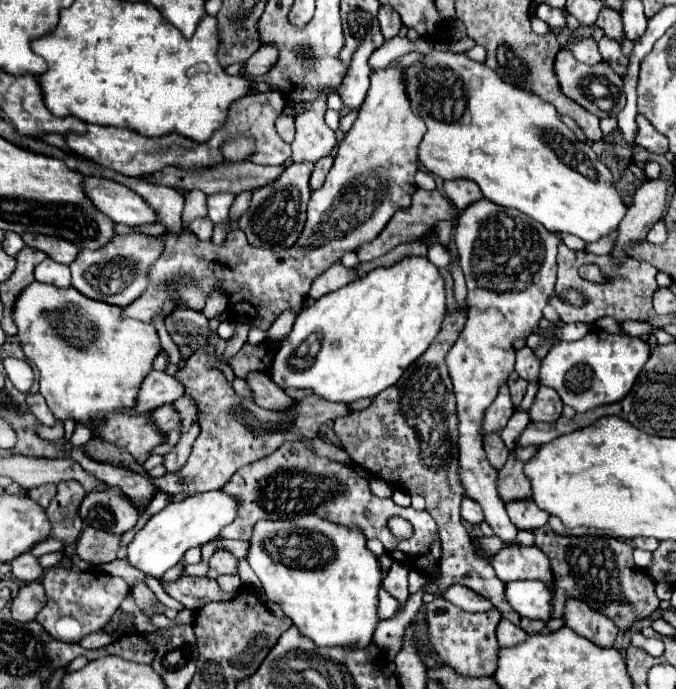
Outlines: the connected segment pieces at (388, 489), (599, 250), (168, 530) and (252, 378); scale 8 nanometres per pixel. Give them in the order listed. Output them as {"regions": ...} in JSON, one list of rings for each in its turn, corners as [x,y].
{"regions":[[[[373,477],[373,479],[369,481],[369,485],[371,485],[373,495],[377,495],[377,497],[393,497],[395,485],[391,485],[391,483],[383,481],[383,479],[377,479],[377,477]]],[[[617,229],[611,233],[611,235],[605,235],[603,239],[599,241],[593,241],[593,243],[587,243],[587,251],[589,253],[595,253],[595,255],[607,255],[613,251],[613,241],[617,239]]],[[[207,491],[207,493],[195,493],[183,499],[181,503],[171,503],[157,515],[153,515],[141,531],[133,537],[133,541],[127,545],[127,563],[143,575],[161,579],[167,569],[177,565],[187,549],[201,547],[207,541],[215,539],[221,527],[229,525],[233,521],[233,515],[237,515],[237,501],[233,497],[225,495],[223,491]]],[[[249,373],[245,377],[253,401],[263,409],[285,409],[285,405],[293,405],[293,399],[285,395],[285,391],[271,383],[265,373]]]]}

